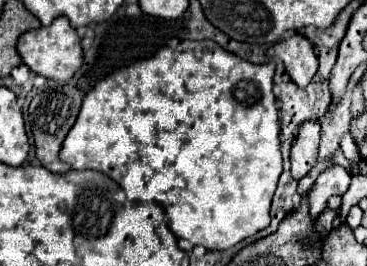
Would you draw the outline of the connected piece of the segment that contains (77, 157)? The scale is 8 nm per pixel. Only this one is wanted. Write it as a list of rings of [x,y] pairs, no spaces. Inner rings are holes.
[[[181,41],[175,49],[163,47],[149,59],[141,59],[129,67],[117,69],[103,81],[99,81],[83,99],[83,107],[77,115],[75,125],[71,127],[69,135],[65,137],[65,143],[59,151],[59,159],[69,163],[73,169],[91,169],[101,171],[109,175],[113,181],[121,185],[129,201],[155,201],[165,209],[167,225],[173,231],[175,237],[187,239],[193,245],[203,245],[205,249],[229,249],[237,245],[239,241],[259,233],[265,229],[271,219],[269,219],[269,207],[271,199],[279,181],[279,175],[283,171],[281,165],[281,149],[279,149],[279,117],[277,117],[277,105],[275,105],[275,95],[273,95],[273,75],[275,75],[275,65],[265,63],[265,65],[253,65],[223,47],[219,47],[215,41]]]

